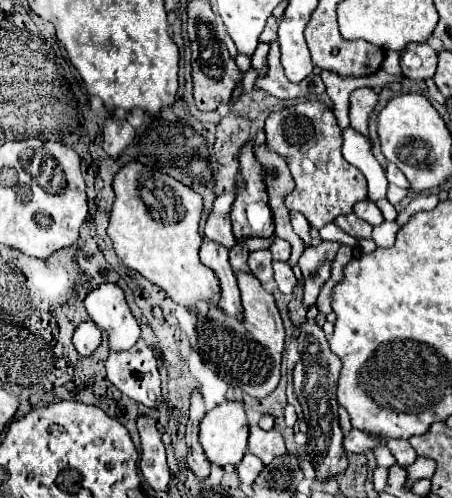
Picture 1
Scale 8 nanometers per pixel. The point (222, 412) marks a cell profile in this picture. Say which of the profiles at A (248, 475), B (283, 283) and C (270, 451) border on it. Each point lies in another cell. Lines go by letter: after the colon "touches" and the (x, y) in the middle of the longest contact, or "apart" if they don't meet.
A: touches (241, 458)
B: apart
C: touches (247, 438)

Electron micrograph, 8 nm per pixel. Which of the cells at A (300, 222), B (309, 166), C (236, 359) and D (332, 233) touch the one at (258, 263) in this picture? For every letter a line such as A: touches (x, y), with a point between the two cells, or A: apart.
A: apart
B: apart
C: touches (255, 277)
D: apart

